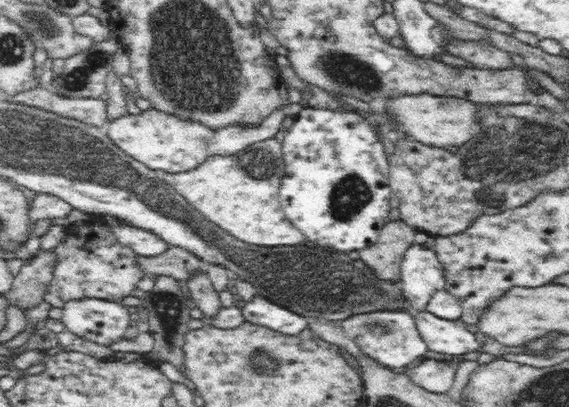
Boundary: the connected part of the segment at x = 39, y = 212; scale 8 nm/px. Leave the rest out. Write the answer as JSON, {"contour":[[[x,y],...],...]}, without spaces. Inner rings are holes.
{"contour":[[[36,192],[34,199],[29,203],[28,216],[28,233],[26,239],[34,233],[34,227],[37,226],[38,221],[42,219],[62,219],[70,215],[73,207],[57,195],[52,195],[46,192]]]}

